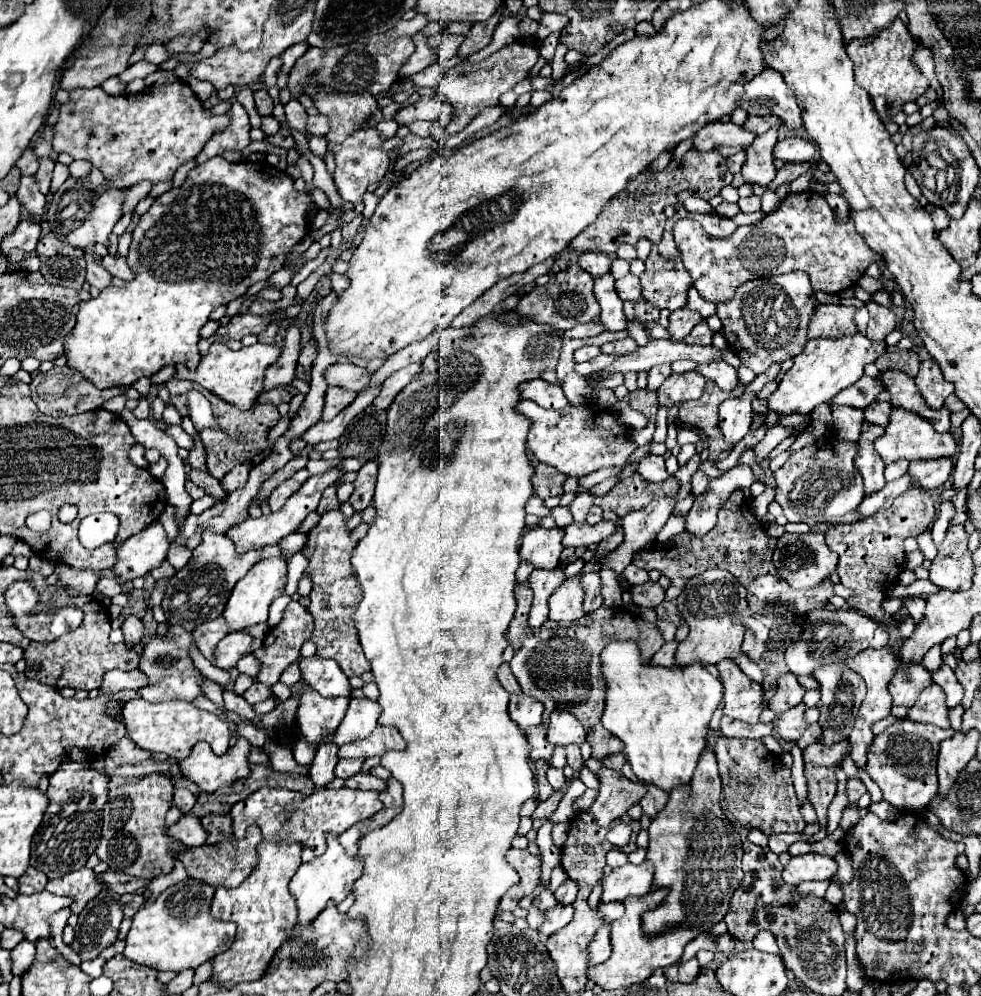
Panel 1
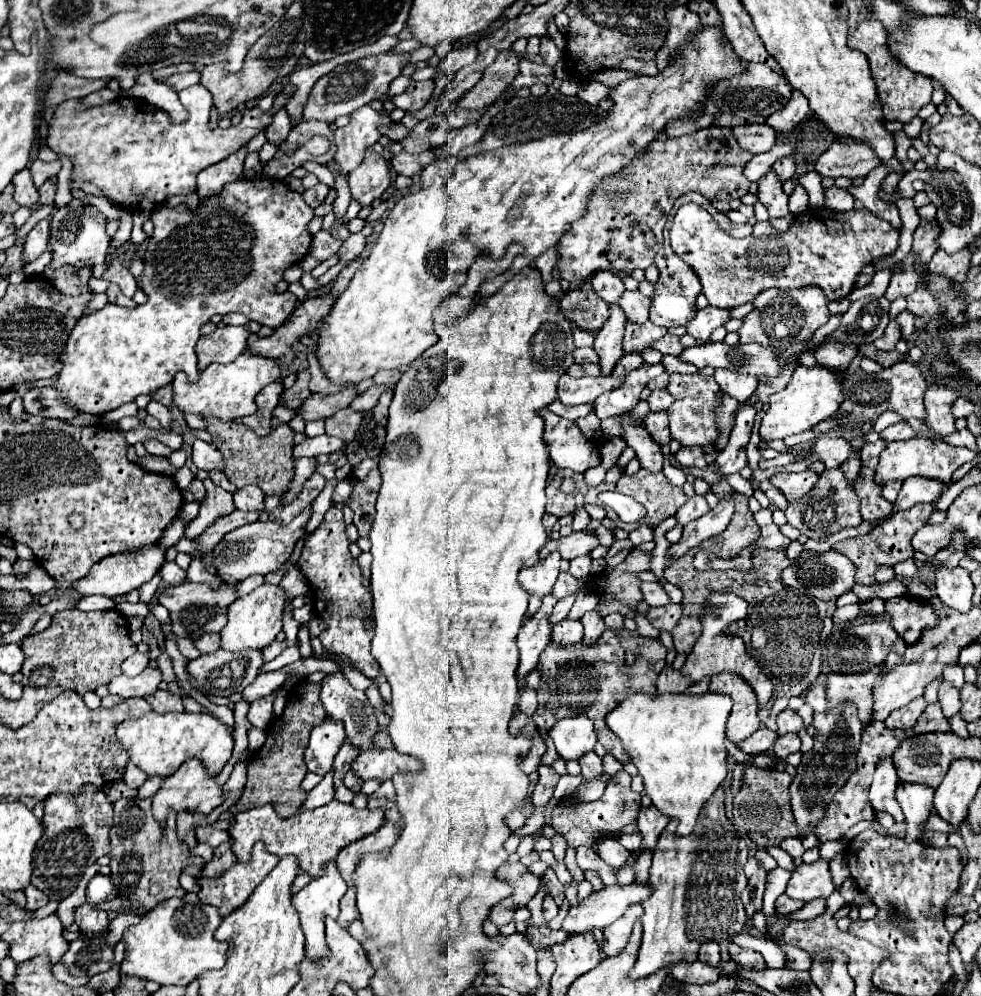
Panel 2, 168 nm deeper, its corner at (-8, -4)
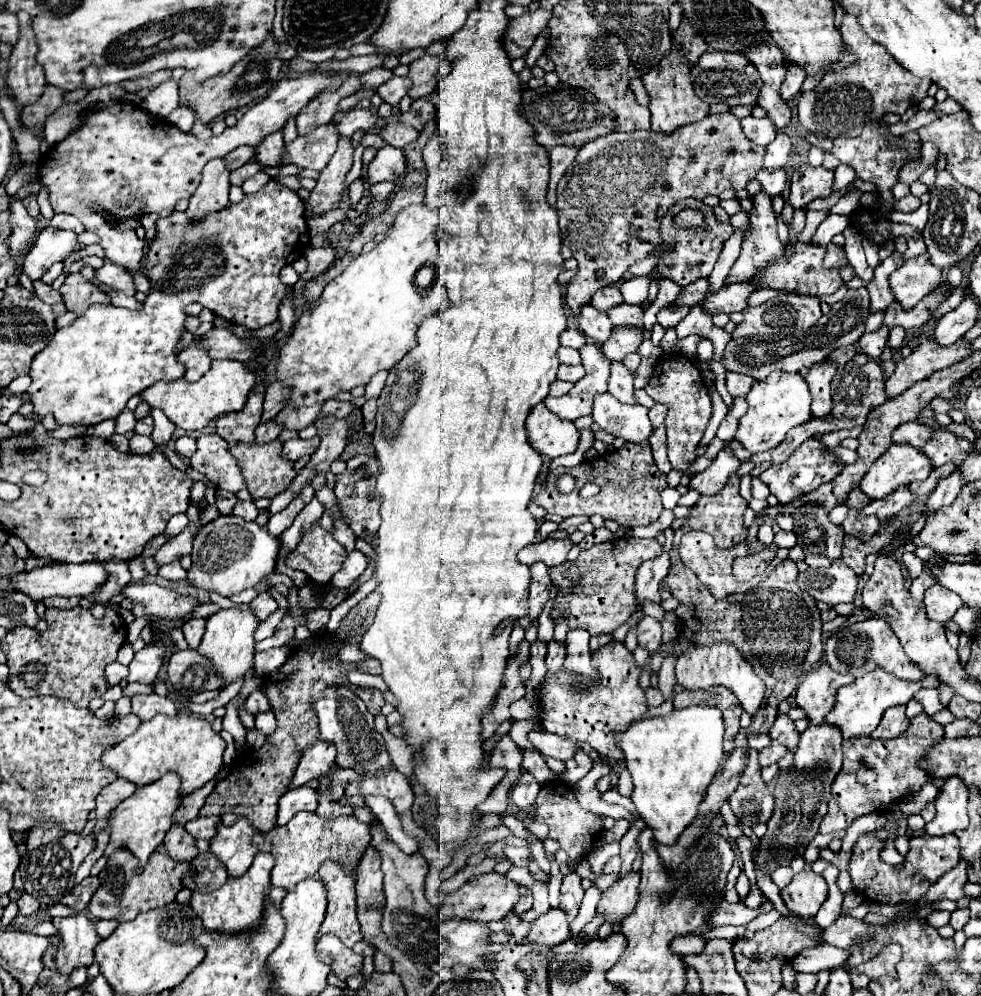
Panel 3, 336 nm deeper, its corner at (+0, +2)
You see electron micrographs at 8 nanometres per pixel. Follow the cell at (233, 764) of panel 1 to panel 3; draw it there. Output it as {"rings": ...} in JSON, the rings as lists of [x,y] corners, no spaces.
{"rings":[[[167,772],[163,778],[147,786],[139,786],[133,796],[123,800],[111,812],[111,822],[109,822],[111,840],[105,848],[104,855],[109,857],[113,850],[117,850],[117,846],[125,846],[139,858],[137,870],[145,868],[149,854],[163,844],[163,836],[173,826],[173,814],[181,804],[183,804],[183,794],[181,794],[181,778],[177,772]]]}

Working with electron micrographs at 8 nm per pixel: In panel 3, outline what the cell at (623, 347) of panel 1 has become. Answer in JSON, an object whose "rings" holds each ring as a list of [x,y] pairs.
{"rings":[[[611,362],[611,376],[609,376],[609,392],[625,404],[635,404],[633,396],[633,378],[635,374],[623,362]]]}

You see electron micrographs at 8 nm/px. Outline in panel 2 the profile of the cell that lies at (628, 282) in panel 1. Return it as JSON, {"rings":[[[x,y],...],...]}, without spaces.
{"rings":[[[625,292],[619,300],[619,308],[625,312],[627,322],[645,324],[649,320],[649,306],[651,300],[645,298],[641,292]]]}

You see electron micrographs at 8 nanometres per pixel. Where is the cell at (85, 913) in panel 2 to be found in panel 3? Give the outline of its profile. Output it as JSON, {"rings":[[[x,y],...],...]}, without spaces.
{"rings":[[[75,914],[55,918],[55,926],[61,936],[61,944],[55,954],[57,970],[61,974],[69,974],[77,966],[89,966],[93,962],[93,948],[101,942],[95,922],[85,914]]]}

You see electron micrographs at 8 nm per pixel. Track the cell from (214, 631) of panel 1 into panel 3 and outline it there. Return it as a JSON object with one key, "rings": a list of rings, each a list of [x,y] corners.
{"rings":[[[191,618],[183,624],[183,634],[189,644],[189,648],[197,648],[201,644],[201,638],[205,634],[205,618]]]}

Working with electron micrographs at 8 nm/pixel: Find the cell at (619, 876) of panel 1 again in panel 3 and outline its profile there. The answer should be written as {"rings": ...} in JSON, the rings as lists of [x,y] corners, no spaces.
{"rings":[[[551,908],[547,914],[533,920],[533,930],[527,936],[527,942],[533,942],[535,950],[539,952],[539,946],[565,942],[569,934],[571,934],[571,926],[567,920],[567,912],[561,908]]]}

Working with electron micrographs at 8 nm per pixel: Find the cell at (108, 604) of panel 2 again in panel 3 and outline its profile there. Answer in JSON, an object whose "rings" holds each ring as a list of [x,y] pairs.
{"rings":[[[49,598],[45,600],[45,606],[57,606],[57,608],[75,608],[79,606],[79,598]]]}

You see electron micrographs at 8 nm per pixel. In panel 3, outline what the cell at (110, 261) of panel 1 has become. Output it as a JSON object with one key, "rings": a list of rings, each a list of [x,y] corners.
{"rings":[[[105,262],[103,268],[95,270],[95,280],[101,282],[101,284],[107,284],[115,290],[121,290],[125,292],[127,296],[133,296],[135,294],[135,286],[133,286],[133,278],[129,272],[125,272],[125,268],[117,266],[117,264],[111,264],[111,262]]]}

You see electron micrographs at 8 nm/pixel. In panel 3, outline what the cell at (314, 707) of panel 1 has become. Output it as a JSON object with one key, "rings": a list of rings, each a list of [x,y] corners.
{"rings":[[[317,740],[313,746],[305,748],[301,762],[297,766],[297,772],[293,776],[291,788],[297,788],[297,786],[309,782],[311,778],[319,778],[321,774],[325,774],[325,768],[329,768],[329,764],[333,764],[333,760],[335,760],[333,744]]]}

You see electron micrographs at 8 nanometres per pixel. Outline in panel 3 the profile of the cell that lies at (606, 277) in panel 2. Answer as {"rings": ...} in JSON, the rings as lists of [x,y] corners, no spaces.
{"rings":[[[609,284],[609,286],[601,288],[601,290],[597,290],[595,296],[591,298],[591,304],[597,310],[603,310],[603,312],[607,312],[609,308],[613,308],[613,306],[617,306],[621,302],[623,302],[623,296],[621,296],[621,292],[619,292],[619,288],[615,284]]]}

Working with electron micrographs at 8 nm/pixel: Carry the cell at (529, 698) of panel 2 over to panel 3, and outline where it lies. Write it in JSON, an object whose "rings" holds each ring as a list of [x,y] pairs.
{"rings":[[[521,698],[517,702],[510,705],[510,714],[517,720],[529,719],[538,709],[533,703],[529,702],[527,698]]]}

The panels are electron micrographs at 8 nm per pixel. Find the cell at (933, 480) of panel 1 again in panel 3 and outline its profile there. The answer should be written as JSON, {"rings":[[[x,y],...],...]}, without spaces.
{"rings":[[[899,486],[895,492],[891,492],[887,498],[881,500],[873,500],[869,502],[861,514],[877,514],[879,520],[885,520],[889,516],[895,516],[897,512],[901,512],[903,508],[907,508],[911,502],[915,500],[913,492],[909,490],[909,486]]]}

